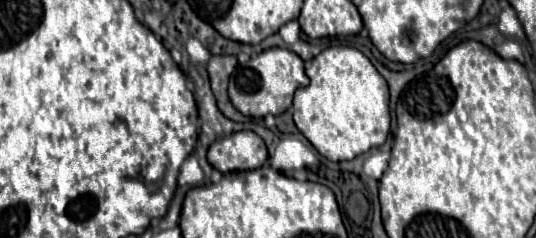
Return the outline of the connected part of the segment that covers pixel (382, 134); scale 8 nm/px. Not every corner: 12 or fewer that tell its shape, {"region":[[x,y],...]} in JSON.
{"region":[[365,54],[305,62],[293,120],[321,156],[385,142],[389,90]]}

